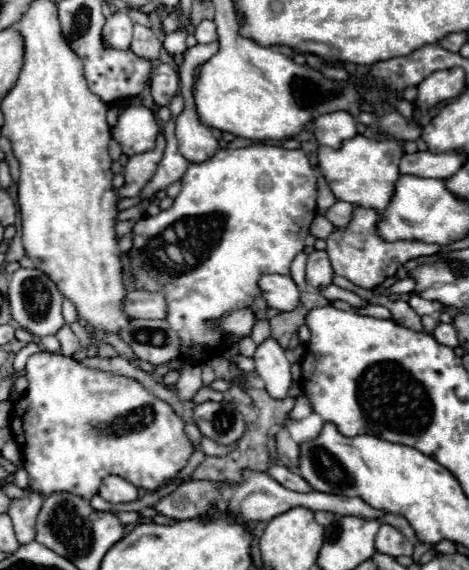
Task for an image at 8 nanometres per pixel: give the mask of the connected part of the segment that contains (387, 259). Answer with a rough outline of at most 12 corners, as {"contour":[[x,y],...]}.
{"contour":[[355,208],[327,238],[335,274],[373,290],[439,244],[385,242],[377,210]]}

